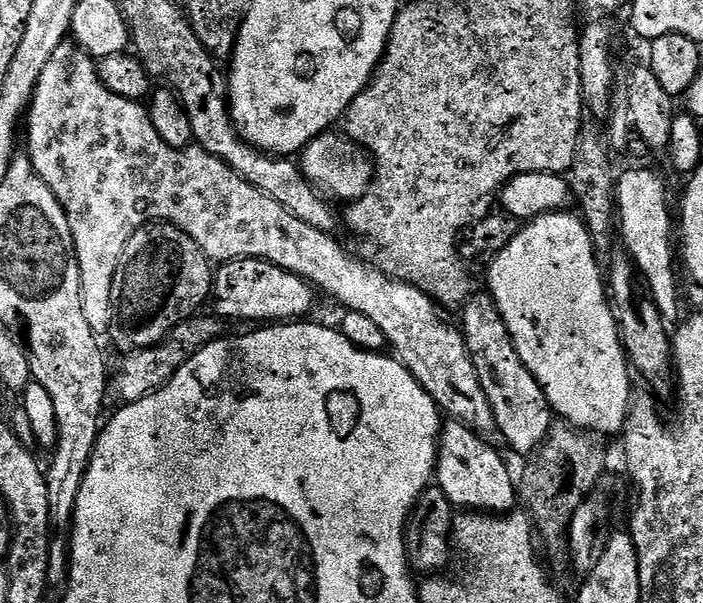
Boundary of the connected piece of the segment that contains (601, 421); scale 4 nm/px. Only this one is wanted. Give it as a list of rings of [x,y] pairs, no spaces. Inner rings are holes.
[[[531,172],[530,174],[522,174],[514,176],[500,190],[498,204],[503,211],[510,213],[511,216],[517,216],[521,222],[528,222],[535,216],[540,216],[543,212],[548,212],[545,216],[537,218],[533,224],[525,223],[521,227],[520,233],[513,238],[510,246],[506,246],[506,250],[502,250],[497,254],[496,259],[491,261],[488,272],[488,284],[490,295],[496,299],[498,310],[502,314],[502,318],[506,322],[506,326],[512,335],[514,346],[518,350],[518,354],[522,358],[522,362],[530,370],[530,374],[534,374],[534,378],[544,388],[544,393],[549,404],[552,405],[552,411],[561,421],[567,422],[577,430],[583,430],[588,434],[596,434],[592,432],[601,432],[604,436],[612,436],[623,433],[624,426],[628,422],[628,413],[630,405],[634,400],[634,391],[632,392],[632,376],[630,371],[630,361],[625,353],[623,343],[620,338],[620,329],[616,323],[614,309],[610,303],[609,297],[606,295],[606,280],[602,275],[602,268],[598,263],[596,249],[592,246],[592,239],[588,233],[588,228],[584,225],[583,219],[579,215],[571,216],[568,212],[556,212],[559,208],[564,208],[568,204],[568,199],[572,200],[574,192],[570,187],[569,181],[563,175],[554,172]]]

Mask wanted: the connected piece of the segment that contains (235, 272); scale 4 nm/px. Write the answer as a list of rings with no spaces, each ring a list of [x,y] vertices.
[[[229,260],[221,263],[214,272],[214,304],[220,307],[219,315],[232,320],[260,320],[256,322],[292,322],[304,318],[312,308],[313,285],[303,276],[282,270],[265,260]]]

